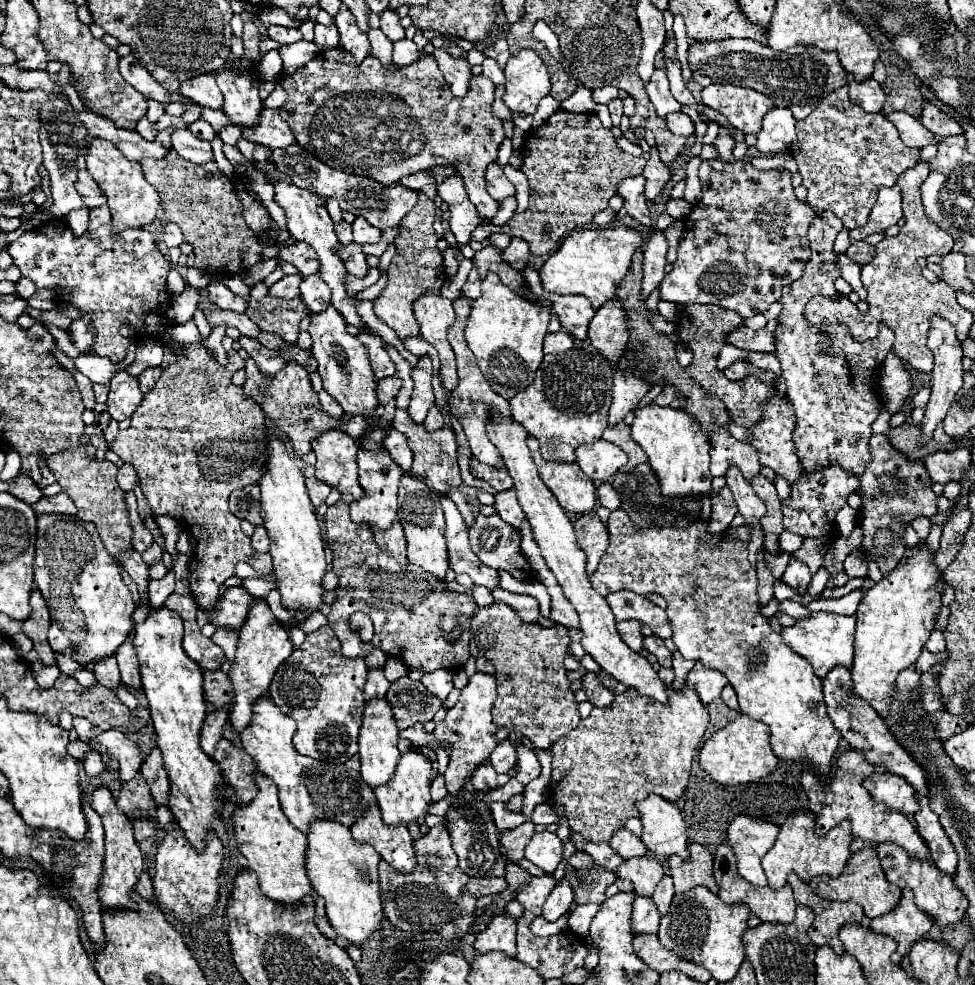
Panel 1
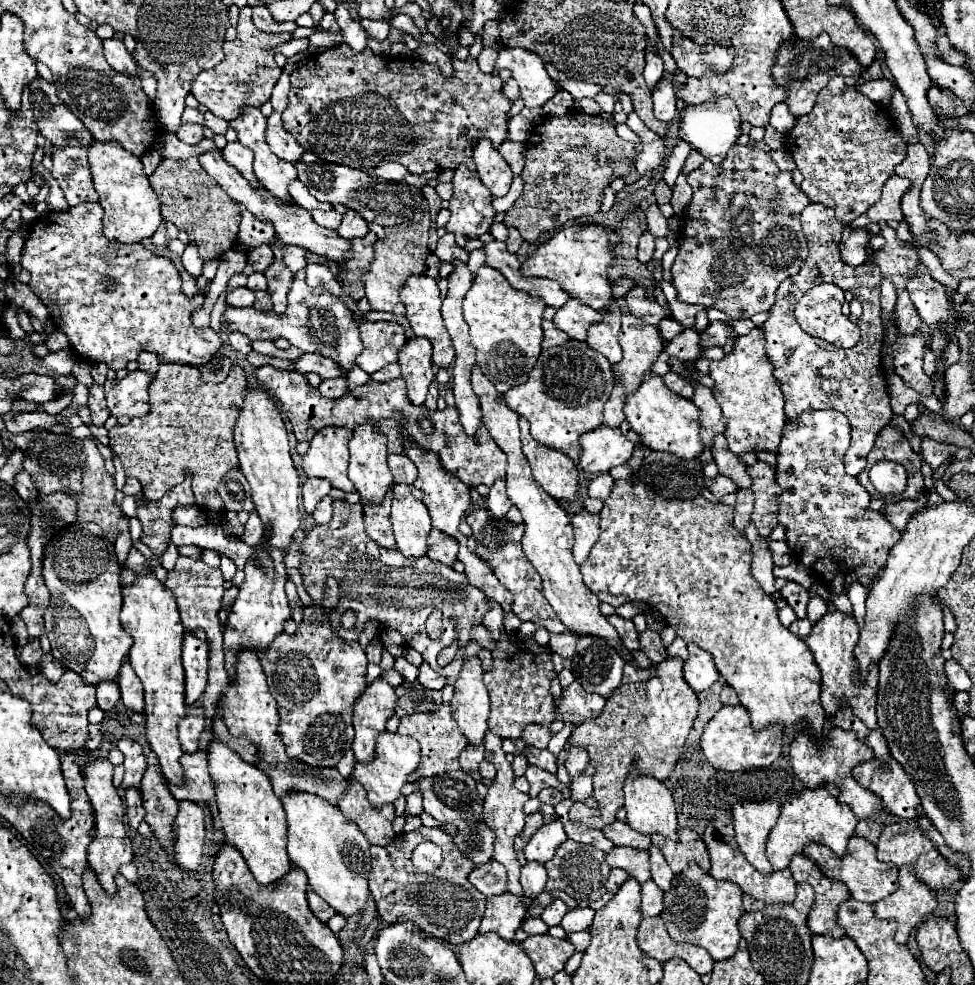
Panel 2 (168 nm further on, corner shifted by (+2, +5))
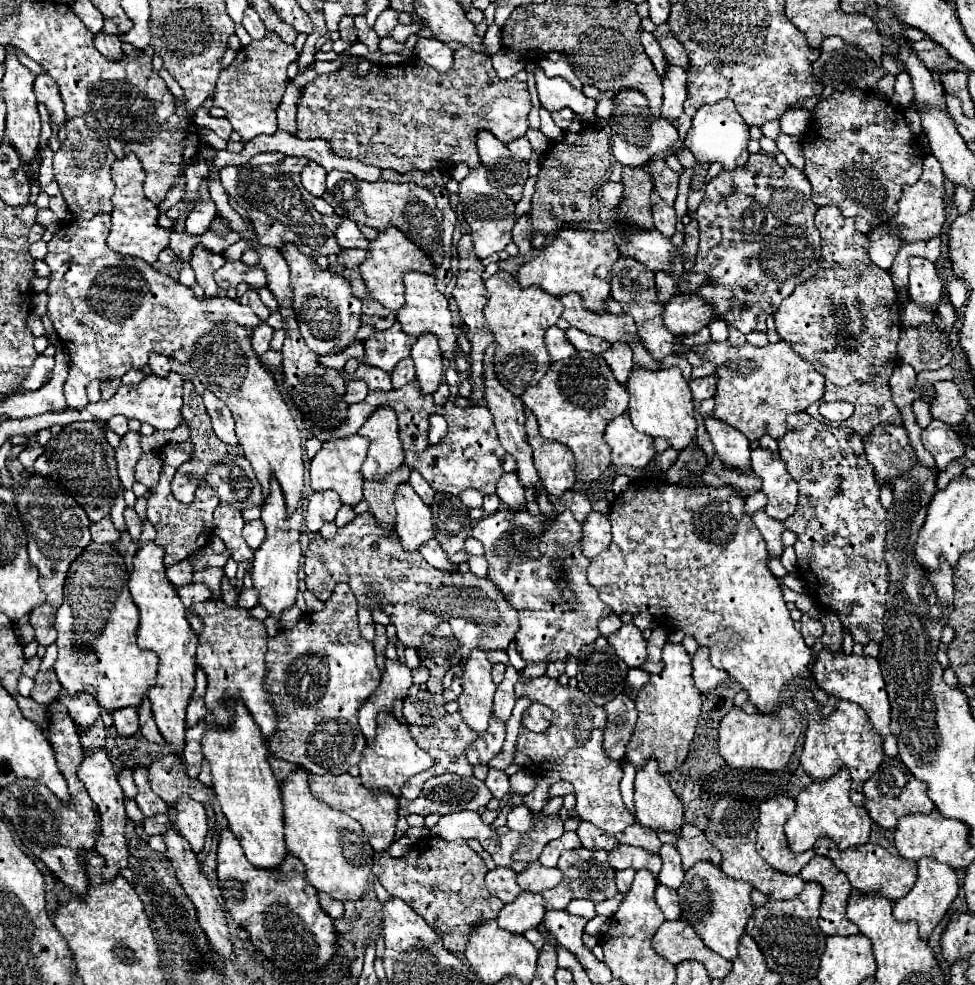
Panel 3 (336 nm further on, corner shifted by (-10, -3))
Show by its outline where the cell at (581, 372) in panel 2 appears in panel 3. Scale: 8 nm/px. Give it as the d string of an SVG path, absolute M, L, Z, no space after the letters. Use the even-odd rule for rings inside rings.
M578 352L572 358L552 362L538 386L528 388L520 400L536 416L544 438L558 440L572 450L576 458L576 478L580 482L594 482L608 470L610 450L602 436L608 422L626 412L628 392L616 382L600 354Z

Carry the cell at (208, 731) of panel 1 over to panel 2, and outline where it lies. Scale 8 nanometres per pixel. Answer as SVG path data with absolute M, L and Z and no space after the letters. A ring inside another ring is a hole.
M186 713L186 718L178 722L178 738L180 738L180 746L186 754L192 754L198 750L198 738L204 730L204 715L196 715Z

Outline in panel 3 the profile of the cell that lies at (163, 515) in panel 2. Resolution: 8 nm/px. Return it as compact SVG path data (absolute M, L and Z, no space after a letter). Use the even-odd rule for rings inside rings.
M186 440L186 442L168 442L164 448L162 448L162 458L164 458L164 466L162 466L162 472L160 472L160 482L150 488L150 496L148 496L148 520L154 524L156 528L156 544L164 548L164 564L166 566L172 566L184 558L188 558L190 554L194 554L196 550L204 548L210 538L212 538L212 512L216 510L216 506L220 504L218 500L218 494L208 486L208 484L202 484L200 490L196 490L196 496L194 496L194 502L190 504L182 504L174 498L174 494L170 492L170 482L172 482L172 476L176 472L176 468L190 460L192 456L192 442Z

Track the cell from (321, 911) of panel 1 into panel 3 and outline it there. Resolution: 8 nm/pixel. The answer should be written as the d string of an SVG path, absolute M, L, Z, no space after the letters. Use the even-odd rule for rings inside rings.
M318 892L318 898L320 898L320 906L322 910L332 918L332 920L338 920L344 916L344 904L338 902L338 900L332 900L328 894L324 892Z

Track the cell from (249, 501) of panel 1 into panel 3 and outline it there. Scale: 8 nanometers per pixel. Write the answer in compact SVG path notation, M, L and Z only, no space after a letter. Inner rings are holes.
M244 456L226 458L224 462L216 464L206 478L220 500L228 506L234 506L236 510L246 510L254 506L262 508L264 504L260 484L256 482L254 470Z

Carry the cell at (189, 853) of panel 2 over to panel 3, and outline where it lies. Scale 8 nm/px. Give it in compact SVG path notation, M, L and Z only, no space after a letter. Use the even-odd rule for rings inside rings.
M182 796L174 808L178 810L176 828L182 832L182 836L190 840L194 854L200 854L208 832L208 816L204 806L192 798Z

